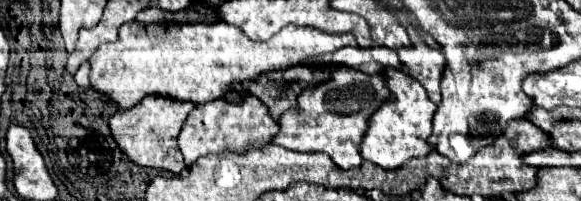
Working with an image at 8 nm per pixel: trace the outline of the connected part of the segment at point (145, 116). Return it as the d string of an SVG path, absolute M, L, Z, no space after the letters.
M147 96L139 104L135 104L131 110L119 110L109 120L111 134L119 148L139 166L149 168L161 168L169 172L183 172L187 168L183 154L177 146L177 136L189 116L189 112L195 108L193 102L177 102L173 98L165 96Z

